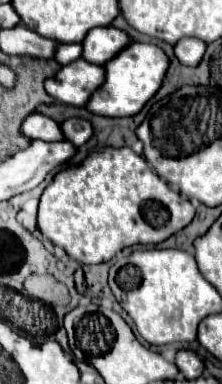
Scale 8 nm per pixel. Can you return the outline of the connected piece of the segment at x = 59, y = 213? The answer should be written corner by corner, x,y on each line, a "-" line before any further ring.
97,148
81,166
61,170
53,184
43,190
39,202
39,230
55,246
63,248
73,260
81,264
101,264
115,258
117,252
135,244
161,244
175,232
183,230
195,216
195,208
179,192
171,190
149,164
131,148

